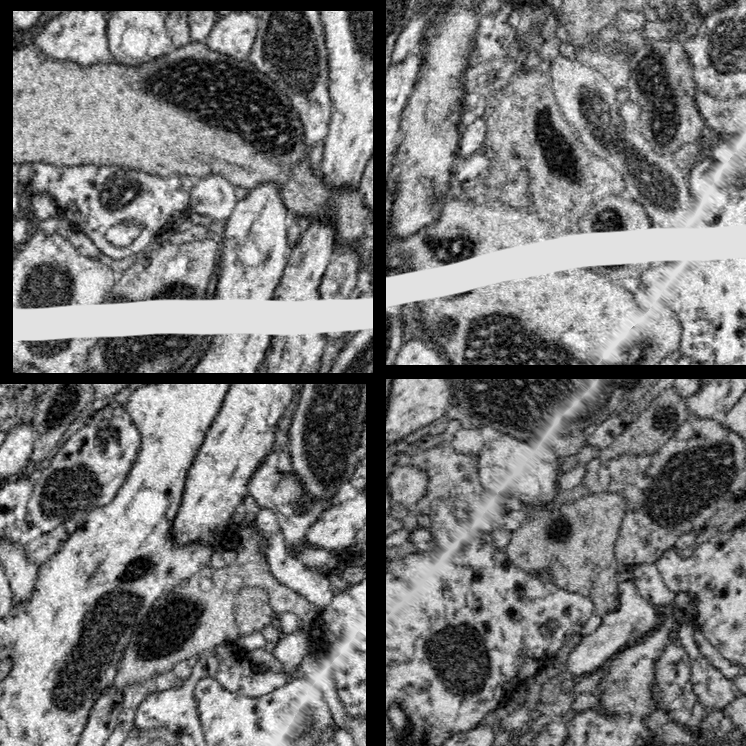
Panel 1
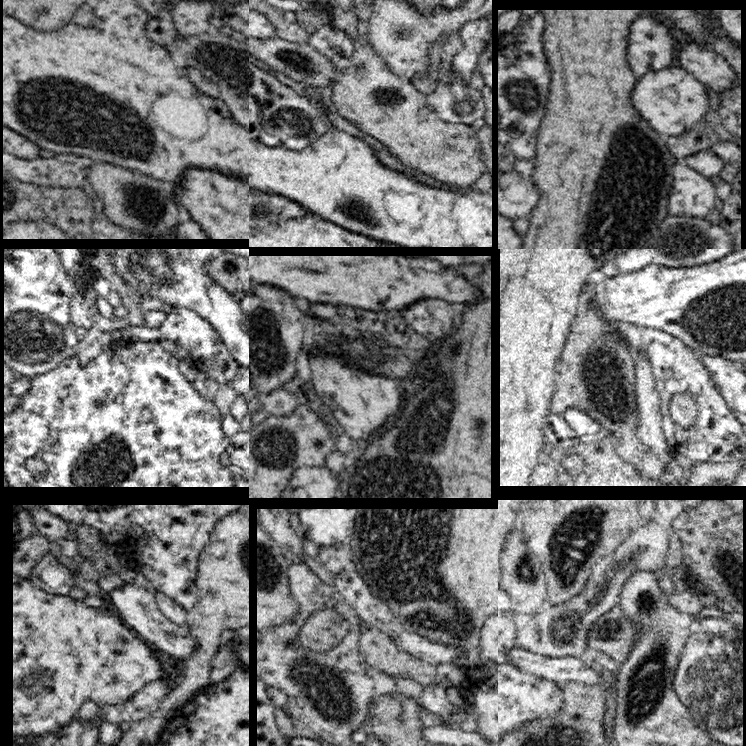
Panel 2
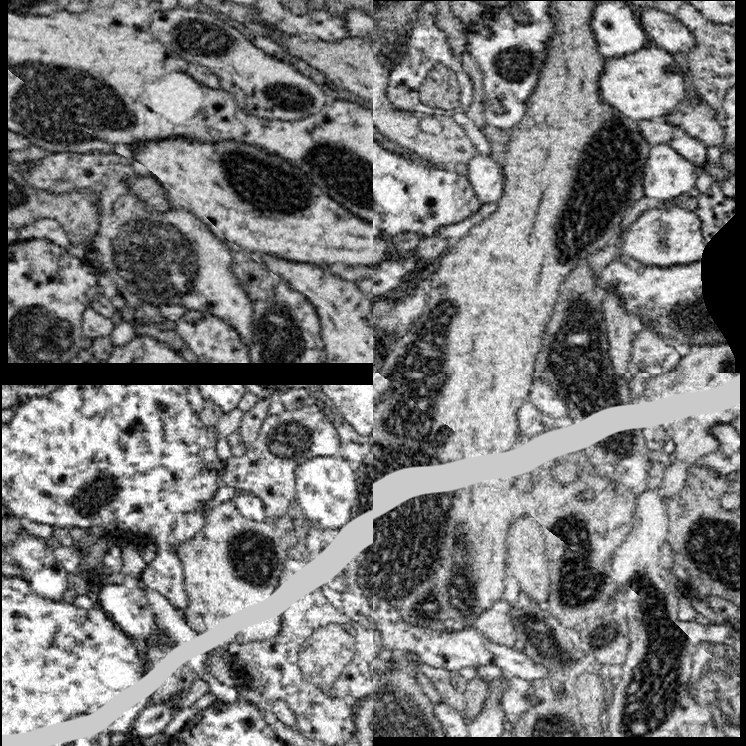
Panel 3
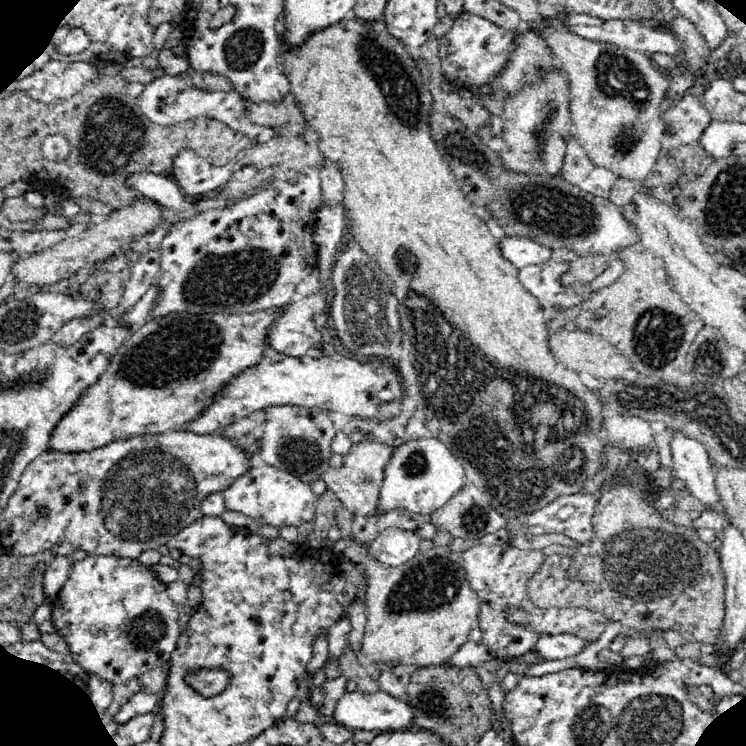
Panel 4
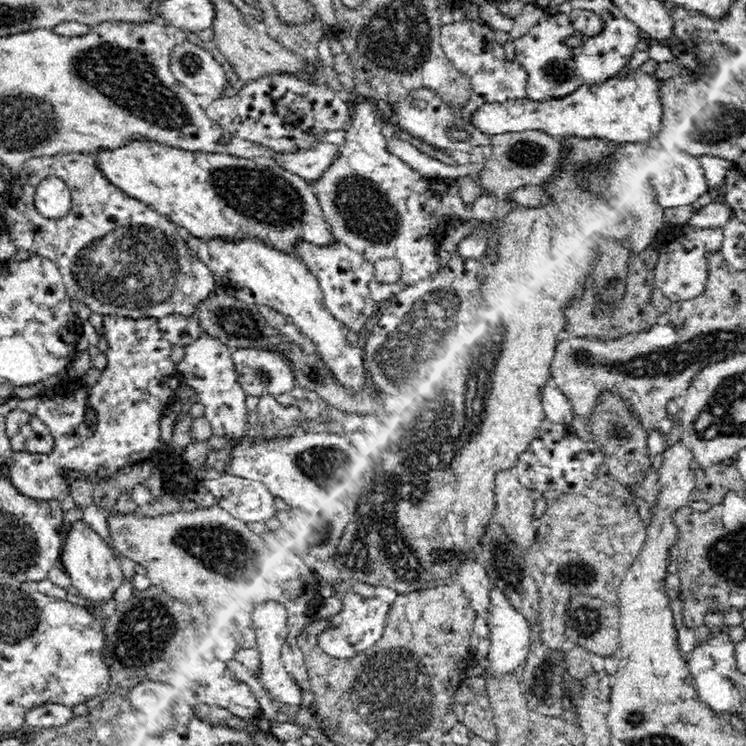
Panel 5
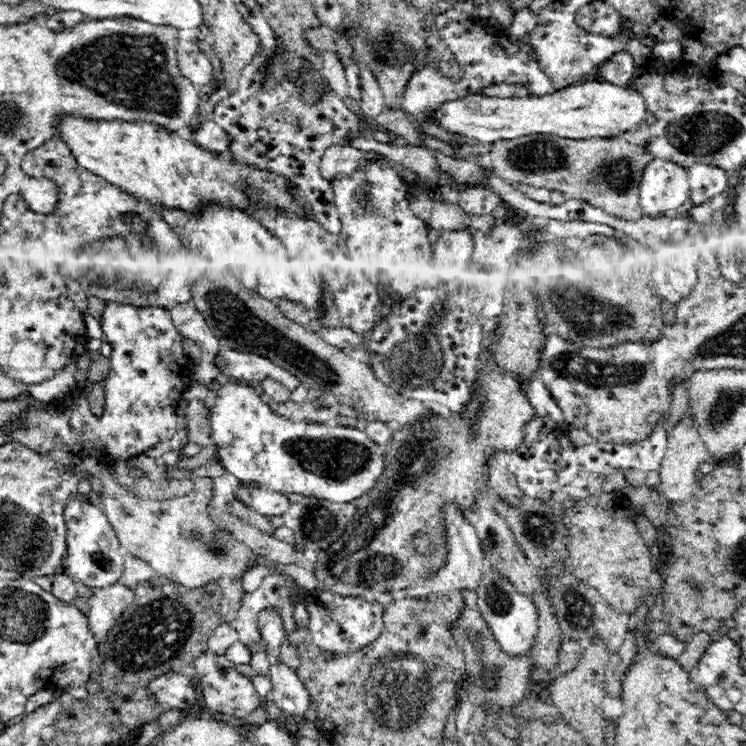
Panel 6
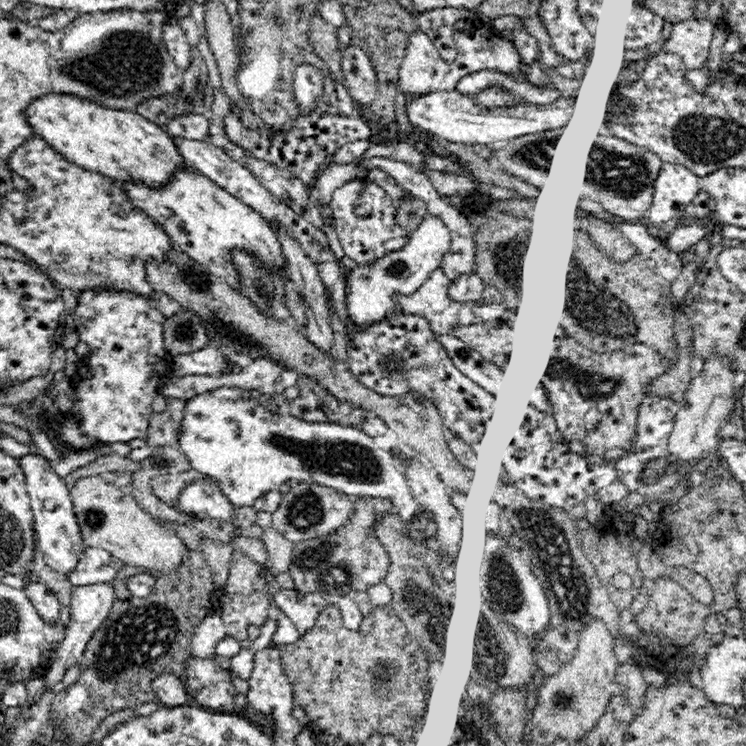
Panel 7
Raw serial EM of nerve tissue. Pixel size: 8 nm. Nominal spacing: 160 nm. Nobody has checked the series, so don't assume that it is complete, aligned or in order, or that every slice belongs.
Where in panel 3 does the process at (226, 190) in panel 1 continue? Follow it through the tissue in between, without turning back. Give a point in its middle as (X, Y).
(486, 171)

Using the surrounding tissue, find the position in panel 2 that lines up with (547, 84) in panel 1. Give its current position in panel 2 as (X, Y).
(649, 507)

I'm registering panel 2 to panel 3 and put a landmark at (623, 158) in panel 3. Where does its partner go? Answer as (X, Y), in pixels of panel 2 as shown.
(641, 180)

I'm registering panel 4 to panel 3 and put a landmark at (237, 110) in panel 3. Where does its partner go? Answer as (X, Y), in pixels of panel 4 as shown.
(107, 334)

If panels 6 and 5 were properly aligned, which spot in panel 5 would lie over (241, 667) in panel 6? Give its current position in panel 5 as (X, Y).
(239, 663)

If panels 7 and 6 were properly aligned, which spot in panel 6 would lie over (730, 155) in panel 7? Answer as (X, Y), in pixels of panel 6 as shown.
(711, 152)

